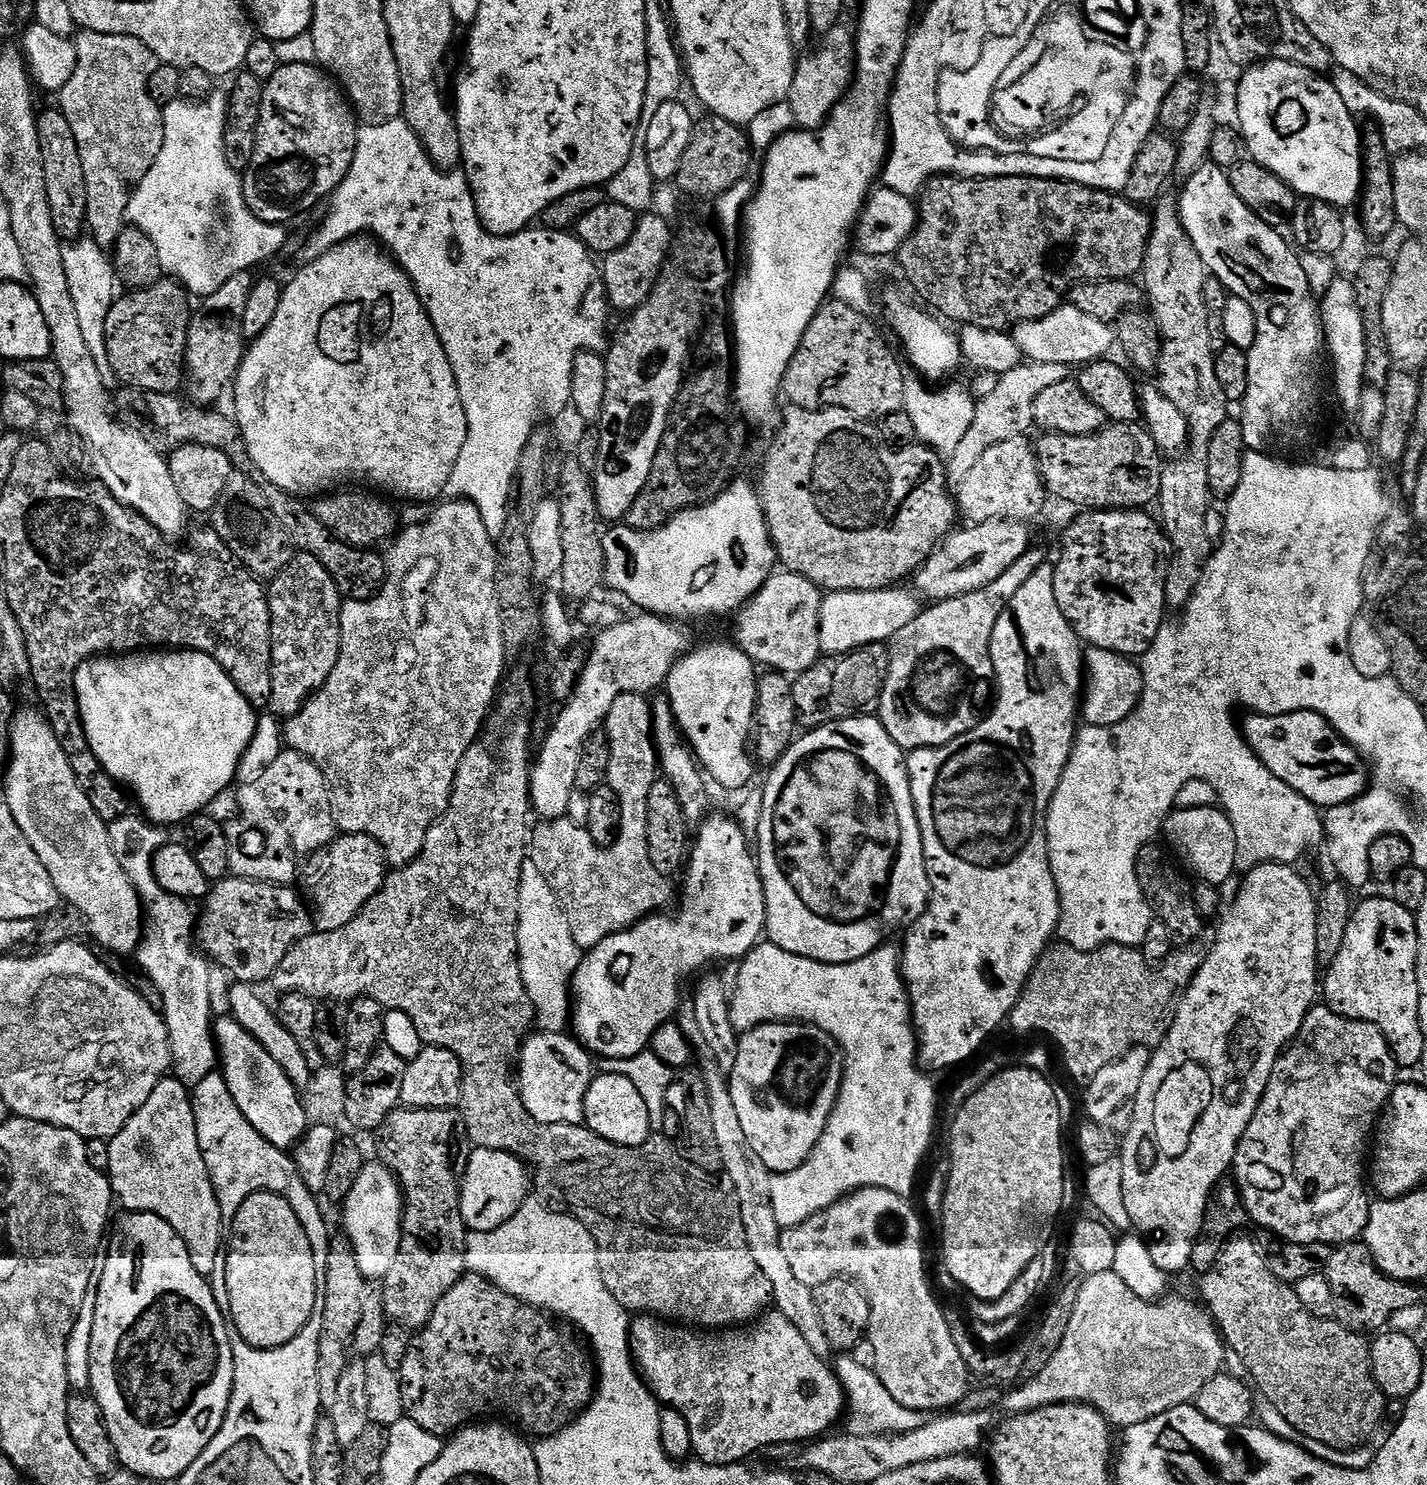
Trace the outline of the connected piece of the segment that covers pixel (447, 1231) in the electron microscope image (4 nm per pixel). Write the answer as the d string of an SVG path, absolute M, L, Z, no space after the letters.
M400 1106L397 1107L395 1112L389 1114L386 1122L382 1122L380 1128L376 1129L374 1139L376 1139L376 1152L380 1155L377 1156L379 1163L392 1171L392 1175L396 1177L396 1181L401 1186L404 1198L404 1215L400 1222L400 1249L398 1250L398 1258L394 1262L394 1266L390 1266L390 1274L385 1276L382 1281L384 1315L393 1325L409 1330L419 1330L430 1322L434 1310L438 1310L438 1302L442 1302L442 1298L446 1298L448 1291L465 1276L468 1267L468 1263L464 1257L466 1251L466 1229L464 1219L460 1213L460 1185L464 1183L464 1171L468 1165L470 1155L470 1141L468 1139L468 1131L466 1130L466 1122L464 1121L463 1112L454 1108L405 1108Z

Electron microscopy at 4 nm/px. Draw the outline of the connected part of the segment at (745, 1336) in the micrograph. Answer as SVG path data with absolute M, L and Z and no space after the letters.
M775 1310L761 1315L755 1322L747 1326L733 1326L727 1330L697 1330L692 1326L677 1326L659 1316L649 1316L640 1314L631 1321L630 1331L632 1334L632 1359L636 1362L636 1367L645 1384L652 1389L653 1396L660 1401L661 1405L677 1408L686 1418L686 1426L690 1426L690 1438L692 1439L692 1451L705 1464L738 1464L747 1461L747 1456L752 1456L755 1452L760 1452L763 1448L768 1448L771 1444L796 1444L799 1440L812 1442L817 1438L823 1437L825 1433L836 1423L841 1423L842 1417L846 1412L846 1401L844 1388L840 1384L840 1379L836 1377L833 1365L825 1357L814 1354L802 1338L798 1326L790 1322L782 1313Z

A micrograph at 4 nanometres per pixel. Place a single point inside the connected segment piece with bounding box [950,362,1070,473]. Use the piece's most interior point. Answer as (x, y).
(1005, 412)

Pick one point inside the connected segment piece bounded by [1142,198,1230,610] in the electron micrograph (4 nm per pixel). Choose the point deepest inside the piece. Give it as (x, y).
(1173, 279)

